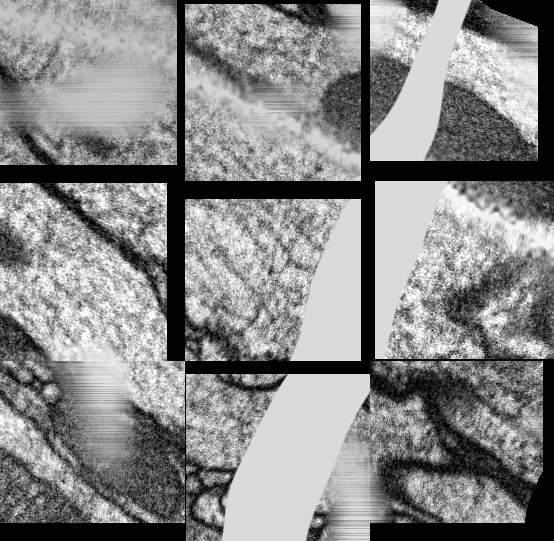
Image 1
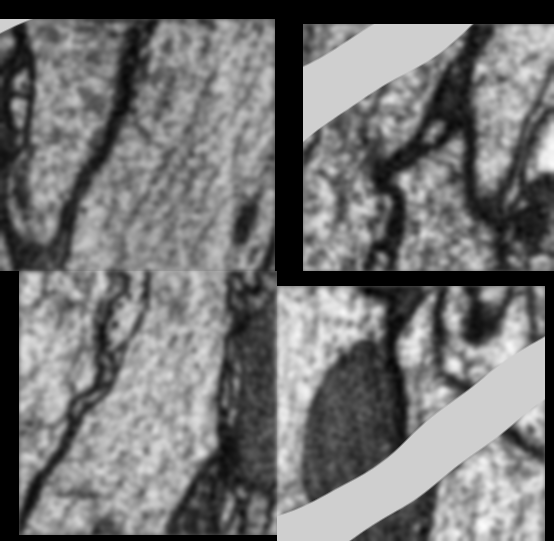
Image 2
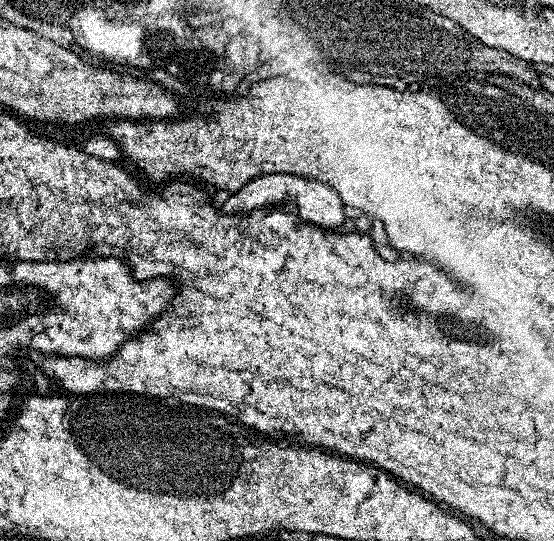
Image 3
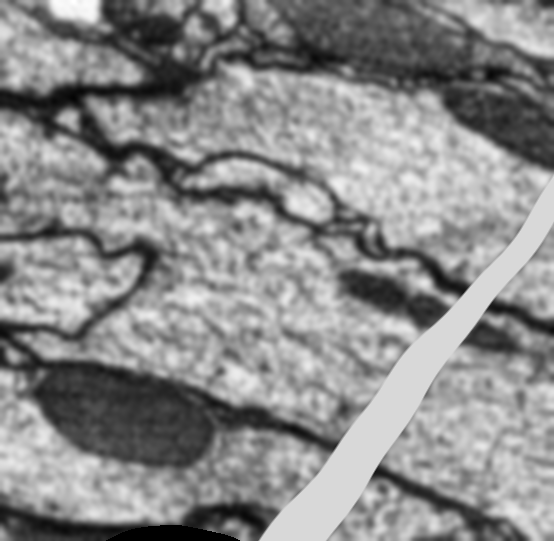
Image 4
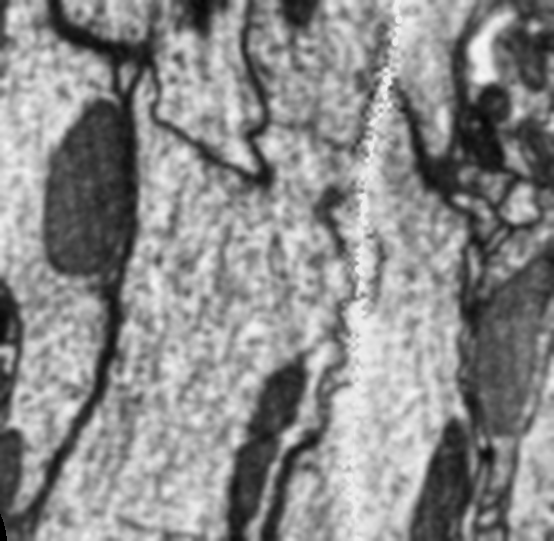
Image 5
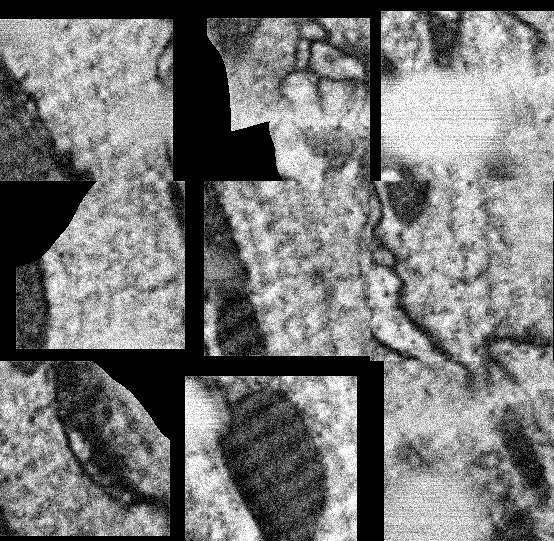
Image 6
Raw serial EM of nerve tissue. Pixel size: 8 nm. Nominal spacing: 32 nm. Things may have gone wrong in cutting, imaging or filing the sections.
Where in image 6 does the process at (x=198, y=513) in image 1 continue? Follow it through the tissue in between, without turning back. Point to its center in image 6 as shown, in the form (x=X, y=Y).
(x=301, y=88)

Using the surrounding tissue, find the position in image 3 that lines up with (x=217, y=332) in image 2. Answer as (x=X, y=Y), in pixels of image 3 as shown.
(x=343, y=91)

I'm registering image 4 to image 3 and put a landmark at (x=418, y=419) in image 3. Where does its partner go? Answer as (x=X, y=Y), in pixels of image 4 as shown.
(x=419, y=421)

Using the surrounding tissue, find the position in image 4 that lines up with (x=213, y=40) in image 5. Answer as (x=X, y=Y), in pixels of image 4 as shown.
(x=3, y=266)

